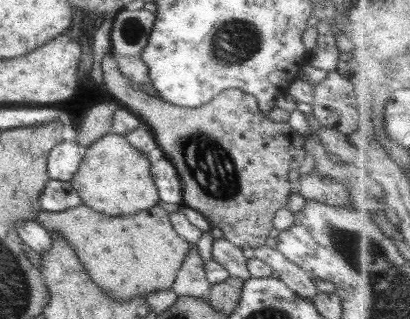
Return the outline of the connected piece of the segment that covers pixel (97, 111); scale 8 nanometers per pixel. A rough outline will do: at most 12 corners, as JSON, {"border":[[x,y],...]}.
{"border":[[111,99],[89,107],[75,129],[75,143],[87,148],[107,134],[113,110]]}

